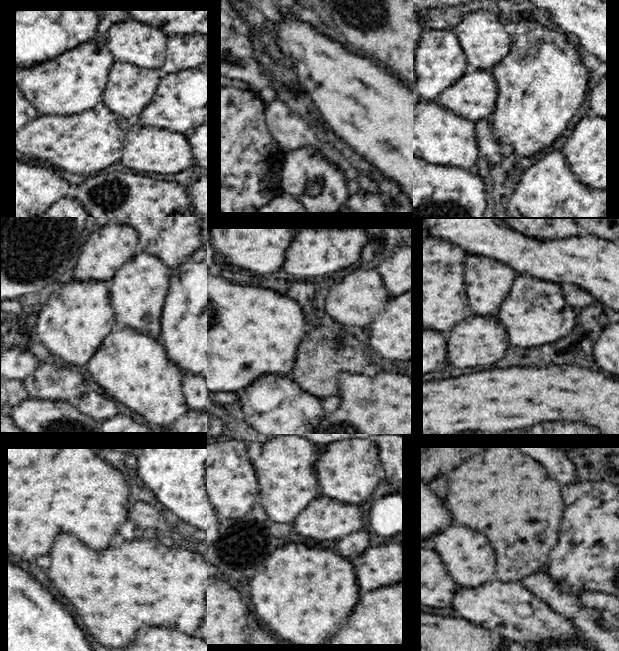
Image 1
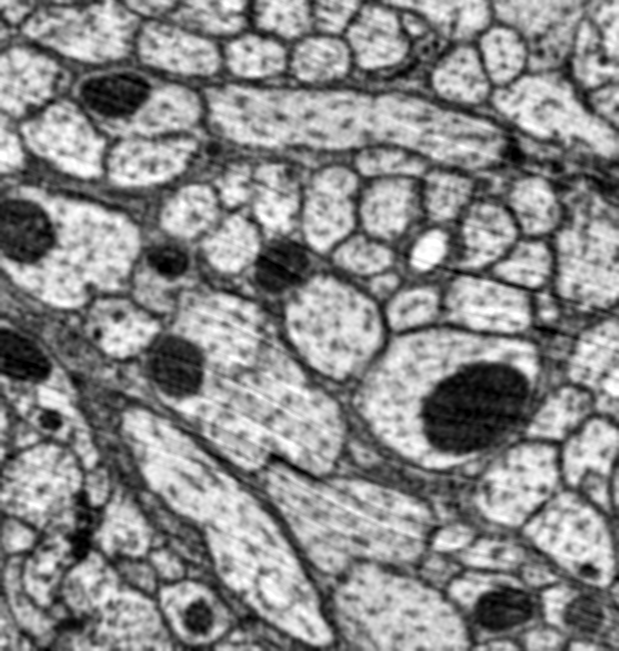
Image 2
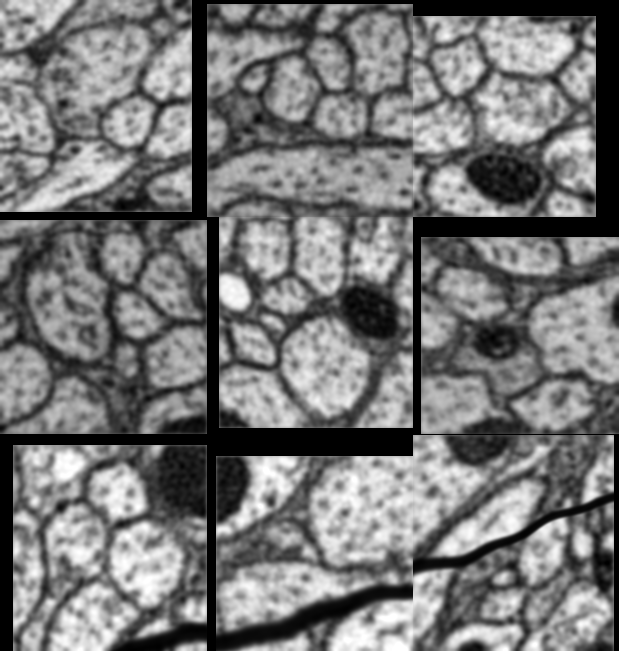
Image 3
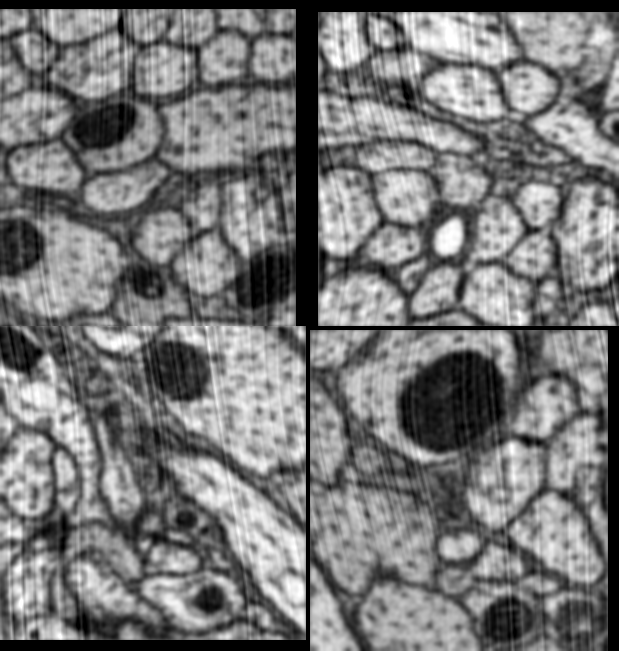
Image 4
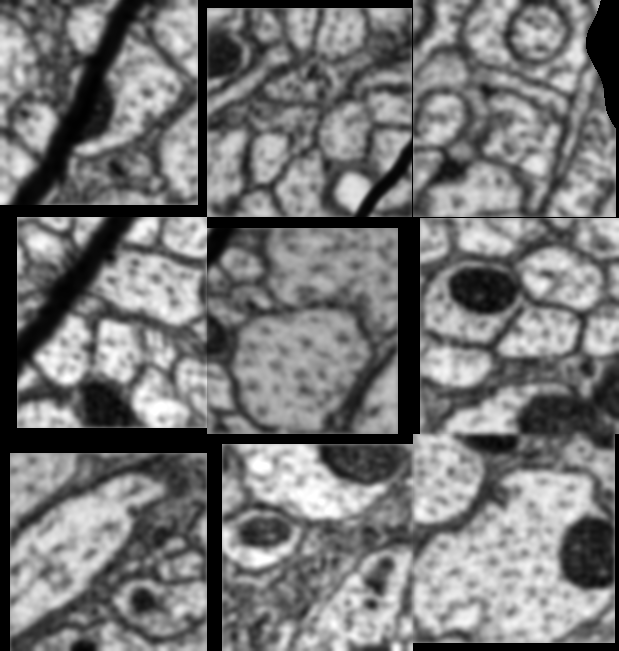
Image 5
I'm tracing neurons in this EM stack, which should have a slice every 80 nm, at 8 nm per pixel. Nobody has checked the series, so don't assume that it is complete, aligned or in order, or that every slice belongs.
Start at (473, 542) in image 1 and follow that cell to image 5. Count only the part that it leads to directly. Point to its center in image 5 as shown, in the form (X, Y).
(301, 18)

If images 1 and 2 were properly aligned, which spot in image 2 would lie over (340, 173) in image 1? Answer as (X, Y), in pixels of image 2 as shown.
(144, 530)

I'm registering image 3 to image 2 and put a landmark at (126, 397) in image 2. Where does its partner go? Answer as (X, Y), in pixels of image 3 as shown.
(550, 453)

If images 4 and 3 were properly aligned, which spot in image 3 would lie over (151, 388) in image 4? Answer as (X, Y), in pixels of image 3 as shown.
(507, 453)

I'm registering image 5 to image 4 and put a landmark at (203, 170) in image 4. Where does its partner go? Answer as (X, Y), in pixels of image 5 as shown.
(158, 319)

